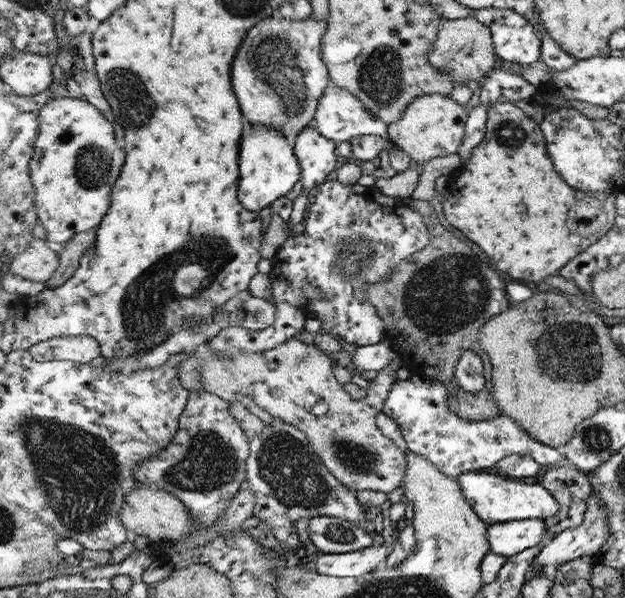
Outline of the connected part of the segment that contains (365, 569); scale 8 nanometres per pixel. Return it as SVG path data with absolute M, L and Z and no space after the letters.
M386 546L367 547L364 550L346 553L319 553L316 571L332 577L360 577L374 571L387 559L390 548Z

